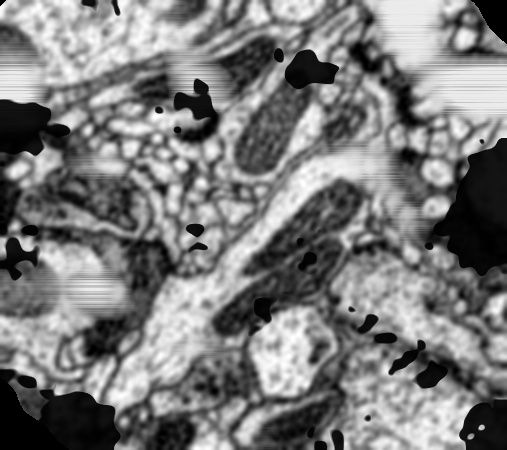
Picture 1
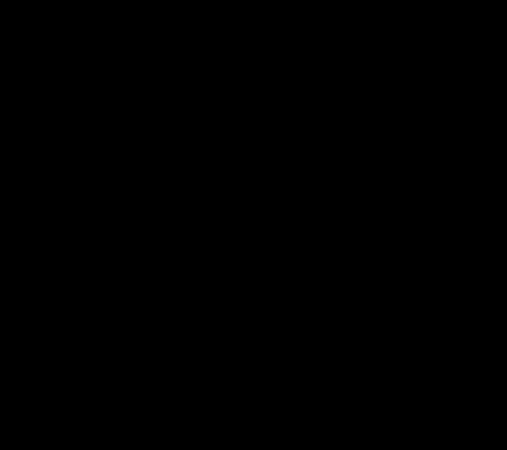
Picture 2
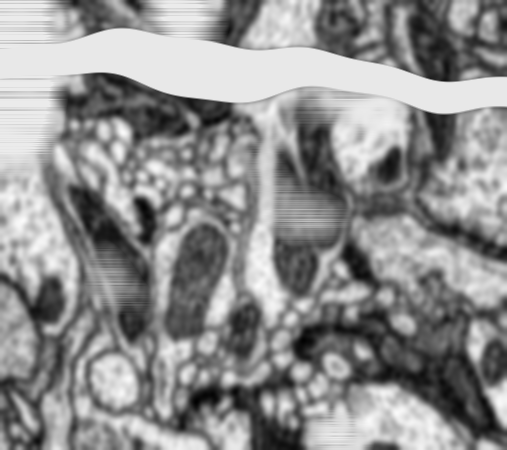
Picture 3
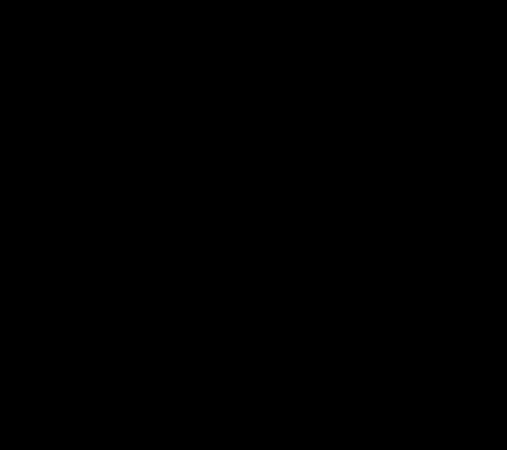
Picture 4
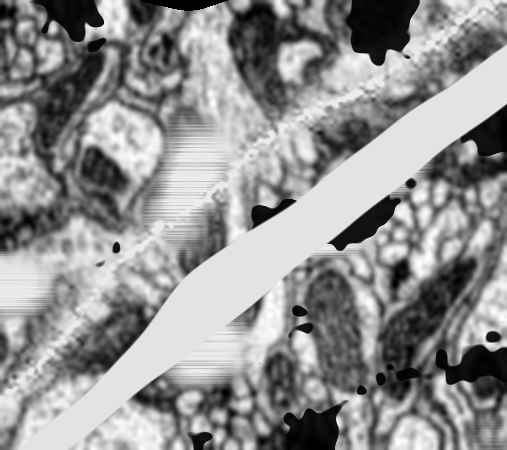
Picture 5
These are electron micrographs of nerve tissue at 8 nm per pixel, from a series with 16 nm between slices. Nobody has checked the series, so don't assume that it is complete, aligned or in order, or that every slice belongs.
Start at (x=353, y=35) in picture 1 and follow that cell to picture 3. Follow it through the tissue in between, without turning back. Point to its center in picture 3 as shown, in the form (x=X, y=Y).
(x=184, y=398)

